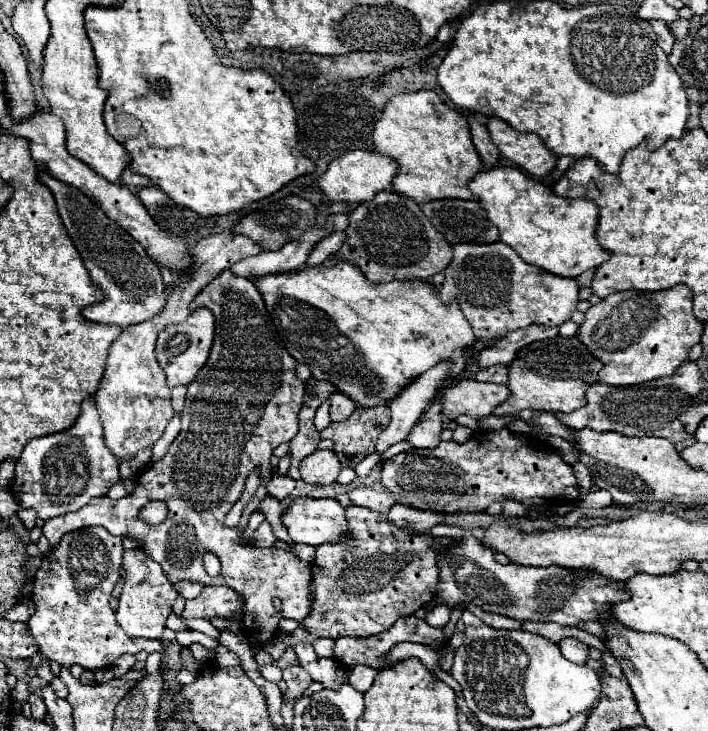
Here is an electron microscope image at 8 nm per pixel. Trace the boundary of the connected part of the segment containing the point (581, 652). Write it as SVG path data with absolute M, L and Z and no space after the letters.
M564 638L560 640L560 650L564 654L564 658L568 658L574 664L584 664L588 658L588 646L582 644L576 638Z

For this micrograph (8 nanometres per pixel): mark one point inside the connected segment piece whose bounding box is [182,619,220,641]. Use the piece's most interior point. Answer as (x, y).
(202, 625)

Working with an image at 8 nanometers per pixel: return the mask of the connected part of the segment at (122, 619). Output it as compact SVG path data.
M142 548L126 550L124 552L124 586L120 594L120 606L116 610L118 624L124 628L128 636L142 636L142 638L162 638L166 618L172 614L172 604L178 596L176 588L166 580L162 566L150 560Z

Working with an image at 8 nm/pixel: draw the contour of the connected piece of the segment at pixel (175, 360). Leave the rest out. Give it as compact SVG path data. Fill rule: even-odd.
M198 308L186 318L184 324L166 326L164 332L158 334L156 360L162 366L162 370L166 372L166 382L170 388L190 384L194 380L194 376L198 374L198 370L206 364L206 360L210 356L212 340L214 340L214 328L216 328L214 314L206 308Z

